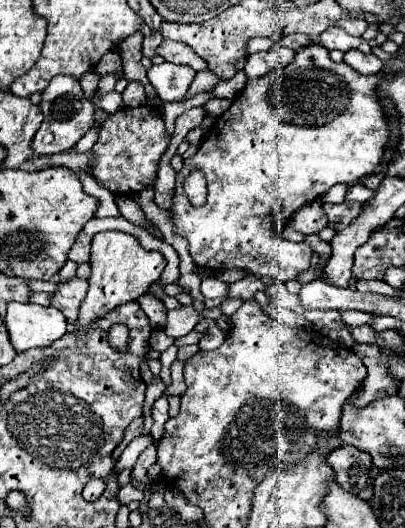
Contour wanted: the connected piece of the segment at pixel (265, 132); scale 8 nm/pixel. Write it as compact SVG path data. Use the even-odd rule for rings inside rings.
M317 43L297 51L297 57L291 65L287 65L285 69L275 69L271 73L267 73L265 77L259 77L259 79L249 79L245 89L233 99L231 107L215 121L213 129L209 131L207 139L203 141L203 145L199 147L199 151L185 161L185 167L177 173L177 185L175 185L175 197L173 197L173 209L171 209L171 217L173 217L173 223L175 223L175 233L185 237L189 241L189 251L191 251L191 257L195 261L195 265L199 267L205 267L205 269L247 269L249 273L253 275L263 275L263 277L273 277L273 279L279 279L279 281L291 281L295 279L301 271L309 269L311 267L311 249L309 245L299 245L299 243L291 243L291 241L285 241L283 237L279 237L277 233L277 223L287 223L287 219L297 211L301 209L303 205L315 201L317 197L325 195L333 185L337 183L347 183L347 185L353 185L357 183L359 179L363 179L365 175L371 175L375 171L375 167L381 163L383 159L383 153L385 153L385 147L389 145L389 127L387 127L387 119L385 119L385 113L383 113L383 107L379 103L379 97L377 97L377 85L379 85L379 77L377 75L359 75L355 73L347 63L333 63L329 59L329 51ZM193 169L199 169L203 171L205 179L207 179L207 203L203 207L193 207L189 203L189 199L185 199L185 189L183 189L183 181L185 177L193 171Z

